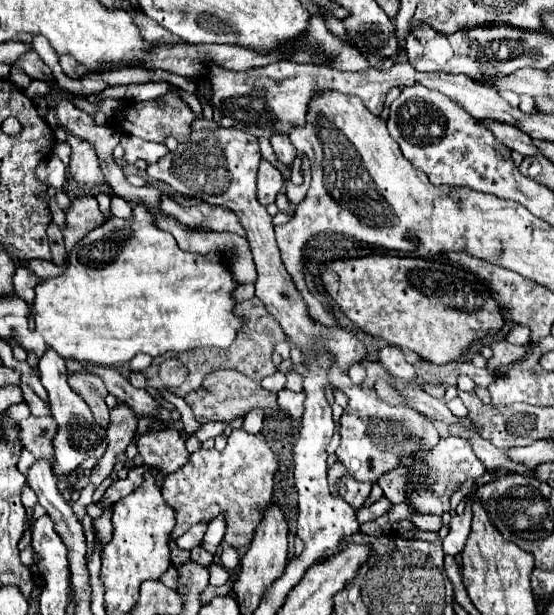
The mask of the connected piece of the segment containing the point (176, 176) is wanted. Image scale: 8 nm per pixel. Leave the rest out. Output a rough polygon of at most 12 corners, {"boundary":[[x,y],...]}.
{"boundary":[[242,130],[192,132],[148,176],[238,216],[256,296],[302,348],[318,332],[256,200],[262,154]]}

